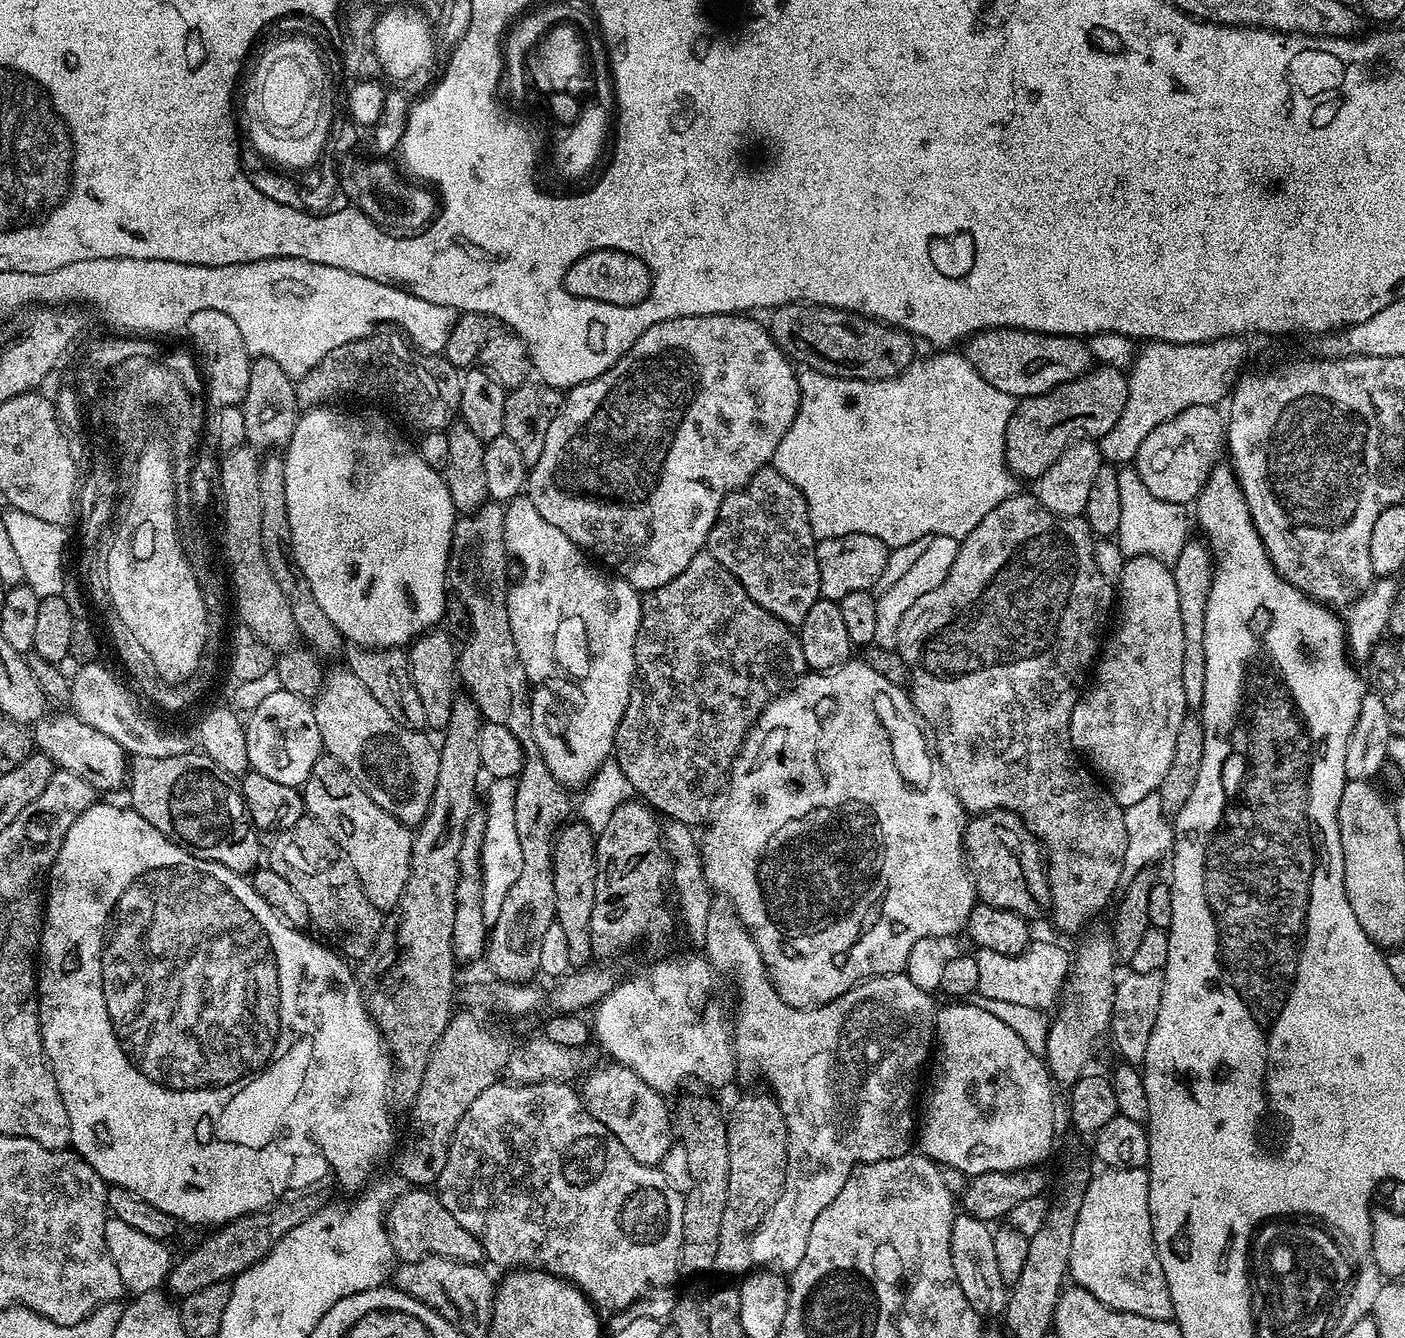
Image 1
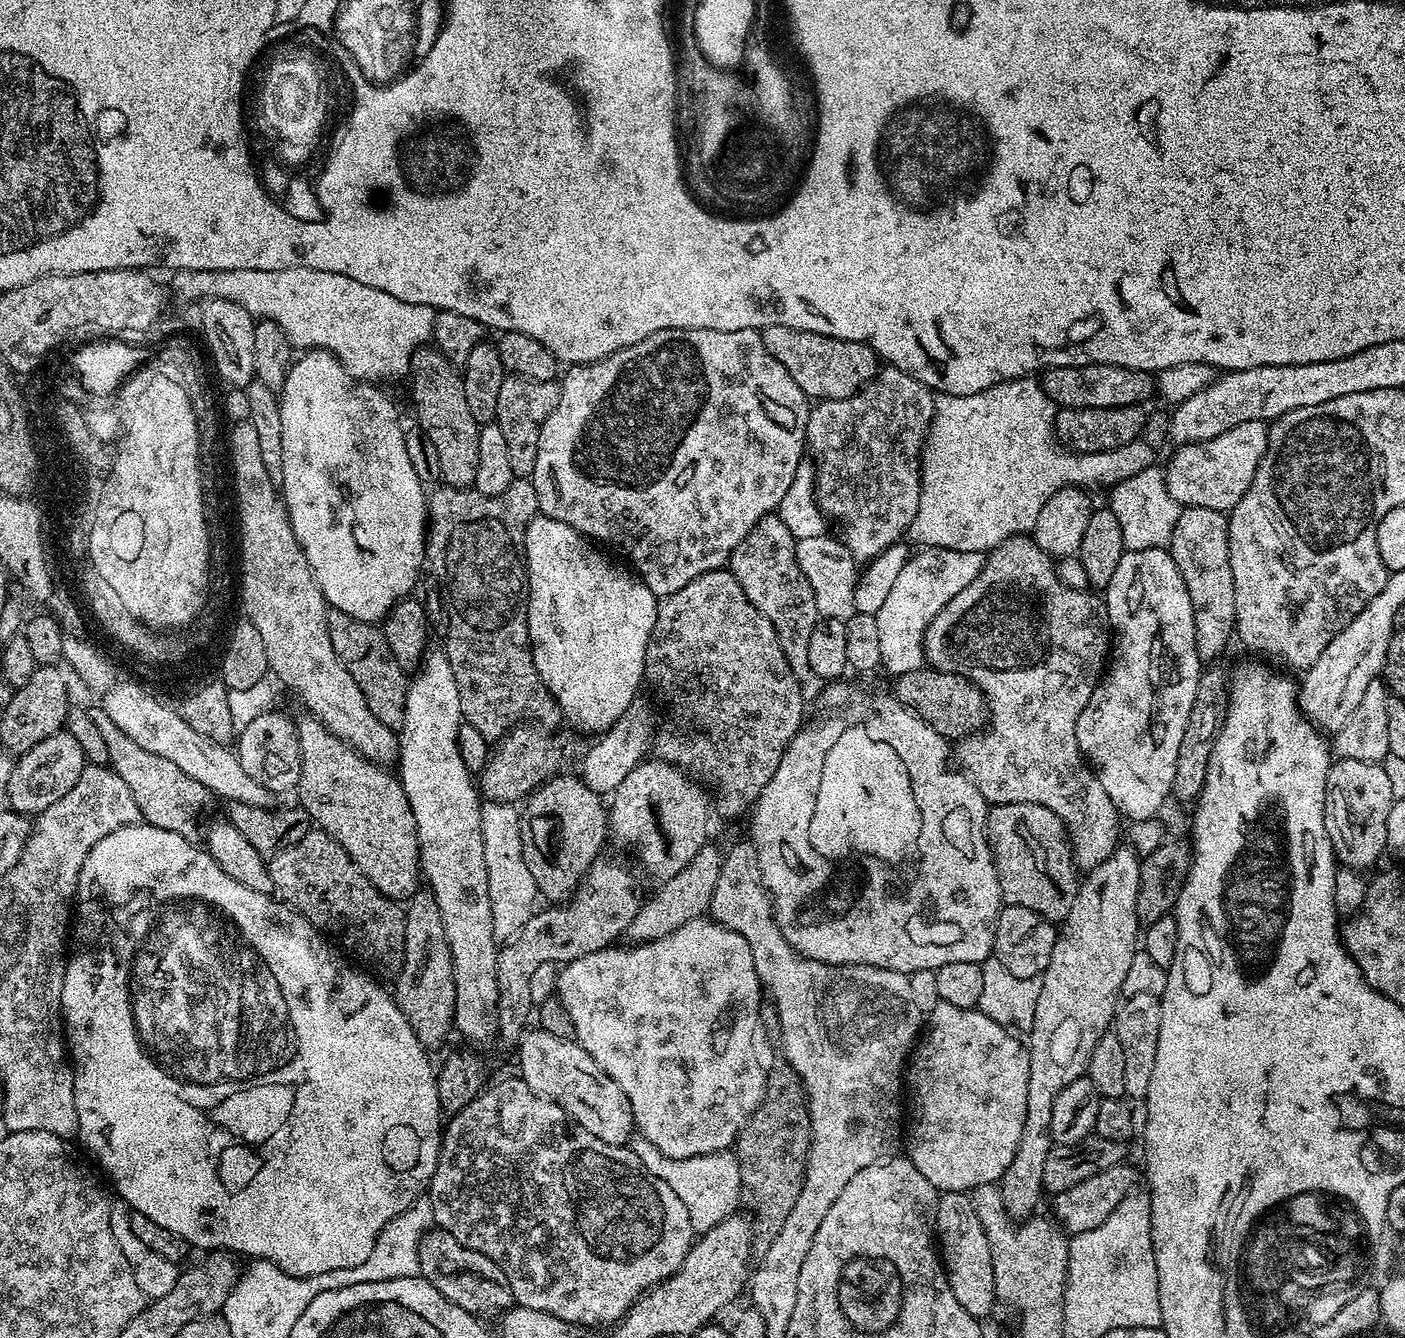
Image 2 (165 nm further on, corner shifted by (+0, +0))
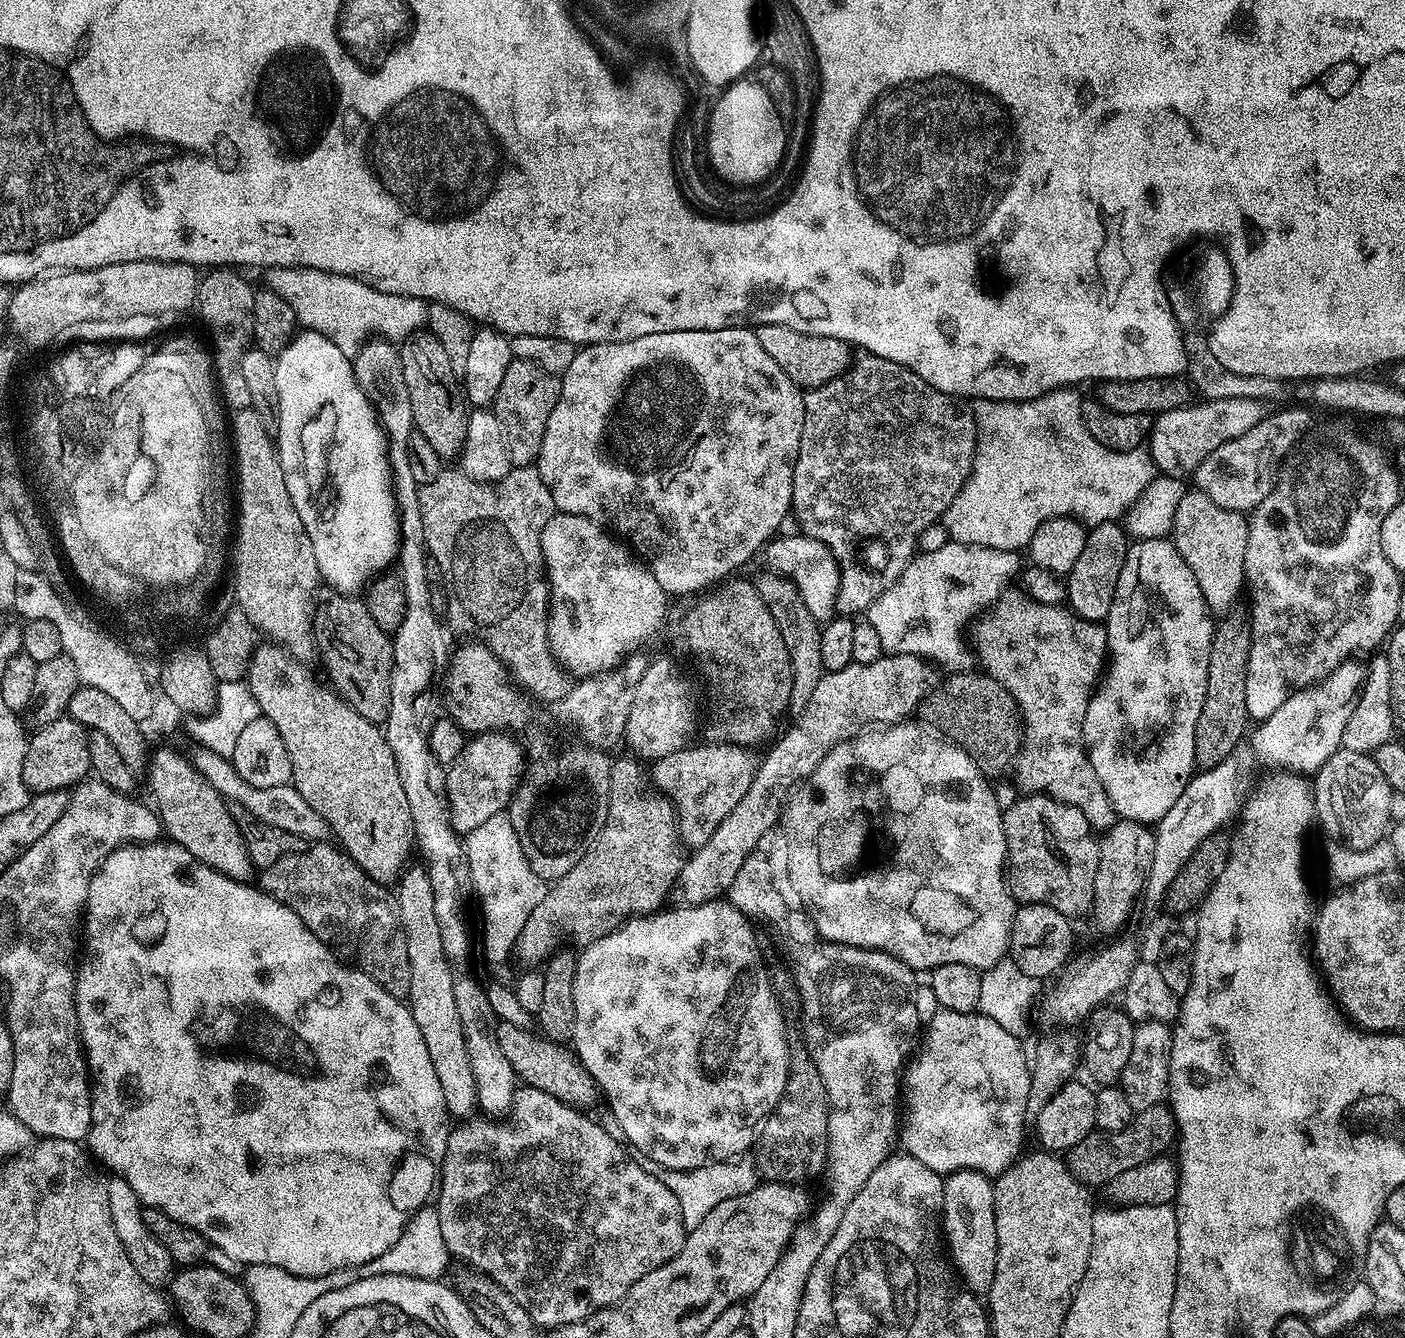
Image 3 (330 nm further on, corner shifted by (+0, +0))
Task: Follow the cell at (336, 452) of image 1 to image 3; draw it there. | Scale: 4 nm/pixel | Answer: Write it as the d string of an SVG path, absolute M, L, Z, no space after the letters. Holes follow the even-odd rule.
M301 331L293 336L292 340L275 357L276 381L278 382L278 402L280 403L280 414L274 425L274 439L280 453L280 465L286 482L286 490L290 490L290 502L294 510L298 510L298 518L302 518L302 526L310 538L310 546L314 546L314 558L318 562L321 581L325 585L336 588L340 594L356 594L365 587L377 574L383 573L388 563L395 561L400 547L400 521L396 506L396 494L394 481L388 462L388 445L384 435L384 429L380 427L380 421L372 403L366 398L366 394L358 386L356 375L352 370L352 360L334 342L330 342L322 334L317 332Z

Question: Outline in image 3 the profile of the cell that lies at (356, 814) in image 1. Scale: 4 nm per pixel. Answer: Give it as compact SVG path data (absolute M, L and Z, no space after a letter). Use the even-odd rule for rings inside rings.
M261 643L248 661L246 681L257 702L259 715L265 716L282 734L286 754L292 763L291 783L326 820L333 837L340 839L339 847L347 852L357 866L378 885L395 885L406 865L408 855L416 844L414 822L410 818L410 802L402 790L402 778L388 745L388 737L379 723L372 723L355 712L350 704L338 696L331 687L319 684L304 664L295 660L289 649L275 643Z

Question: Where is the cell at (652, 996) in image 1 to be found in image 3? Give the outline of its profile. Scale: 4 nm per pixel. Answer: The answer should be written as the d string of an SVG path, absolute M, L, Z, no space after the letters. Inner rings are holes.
M710 900L707 904L672 908L669 912L657 910L646 916L629 918L619 928L587 945L576 962L574 1008L577 1011L576 1037L580 1052L575 1057L589 1072L602 1096L608 1099L608 1108L620 1127L619 1135L633 1149L636 1147L641 1157L649 1156L653 1165L672 1168L675 1172L689 1172L692 1168L743 1157L747 1153L744 1151L755 1145L758 1129L778 1106L788 1081L789 1033L784 1032L784 1016L772 993L772 984L764 969L764 956L752 933L753 925L744 913L731 906L723 908L722 905L720 900Z

